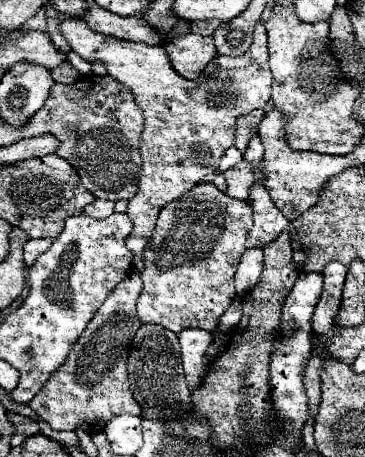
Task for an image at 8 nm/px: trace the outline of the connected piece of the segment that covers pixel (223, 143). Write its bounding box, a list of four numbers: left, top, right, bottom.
[60,18,272,254]

